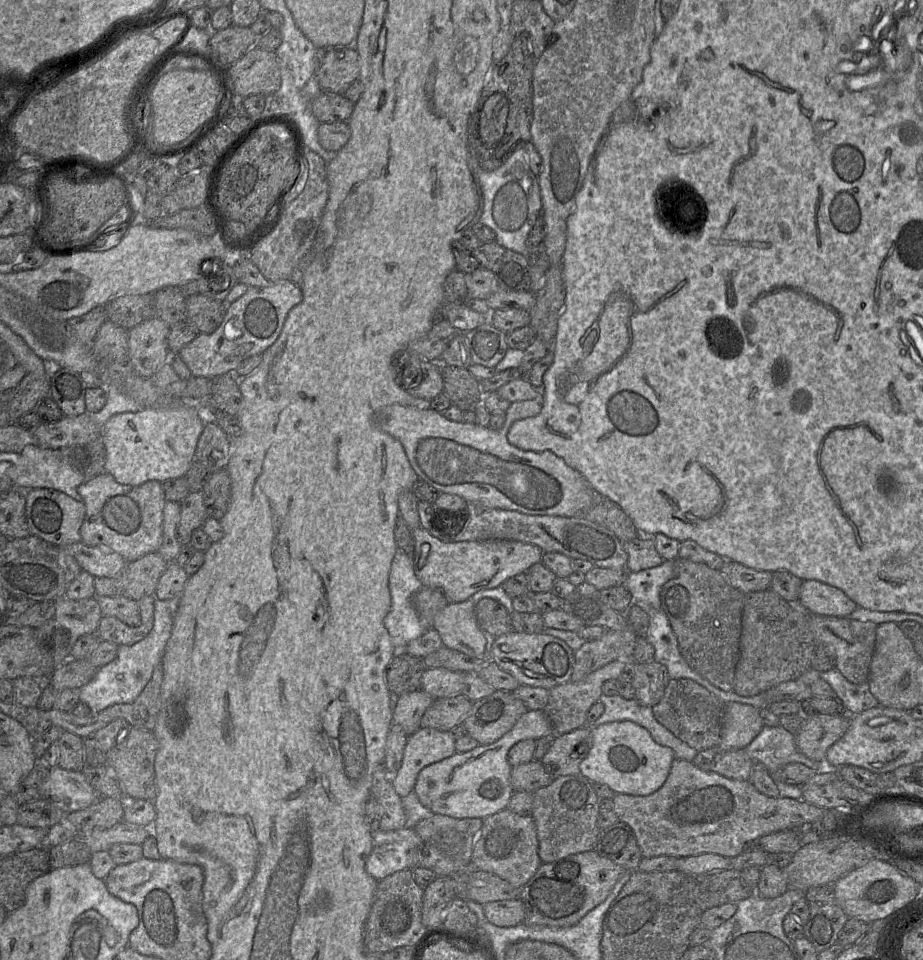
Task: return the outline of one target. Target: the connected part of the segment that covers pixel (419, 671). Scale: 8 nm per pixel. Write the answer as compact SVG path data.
M398 651L386 670L390 692L397 697L421 689L421 677L426 668L422 658Z

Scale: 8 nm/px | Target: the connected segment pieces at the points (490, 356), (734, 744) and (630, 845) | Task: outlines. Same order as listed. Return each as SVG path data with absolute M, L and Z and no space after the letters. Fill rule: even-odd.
M482 324L464 333L473 364L495 368L510 348L506 334L491 325Z
M738 702L726 703L718 746L723 750L744 749L763 727L764 723L758 708Z
M619 820L599 830L594 850L626 871L637 870L643 858L632 828Z

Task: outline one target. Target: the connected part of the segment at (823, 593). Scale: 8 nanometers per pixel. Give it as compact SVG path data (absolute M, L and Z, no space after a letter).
M804 580L799 602L813 614L848 618L858 607L842 590L818 580Z

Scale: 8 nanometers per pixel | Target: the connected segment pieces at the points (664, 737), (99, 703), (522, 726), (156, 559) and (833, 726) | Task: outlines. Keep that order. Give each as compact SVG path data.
M601 695L599 701L604 705L604 712L594 723L598 725L610 722L631 721L645 728L656 743L672 749L677 758L692 762L698 751L673 735L654 717L652 708L634 699L624 699L619 695Z
M155 598L154 625L150 633L144 639L133 645L118 645L117 656L115 659L99 668L94 677L79 689L79 701L90 708L91 715L95 715L115 704L132 703L140 695L150 681L154 668L159 664L162 664L162 657L166 649L168 638L171 635L174 615L177 610L176 602L177 598L169 600Z
M528 710L517 720L513 728L497 741L487 745L479 745L467 752L456 752L448 758L424 767L417 776L413 790L422 805L435 814L446 815L458 819L486 818L507 808L511 795L514 792L511 784L511 772L513 767L507 760L507 754L510 748L521 740L537 740L543 736L547 736L552 731L552 724L544 711Z
M152 552L141 558L128 562L123 573L116 577L95 577L95 597L100 596L122 596L132 600L140 600L143 597L154 595L157 582L168 566L158 552Z
M846 712L806 717L806 724L796 736L797 748L808 758L825 764L827 750L845 734L850 720Z

